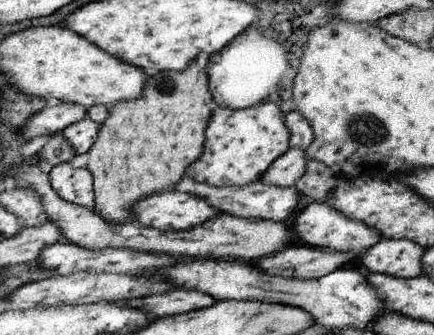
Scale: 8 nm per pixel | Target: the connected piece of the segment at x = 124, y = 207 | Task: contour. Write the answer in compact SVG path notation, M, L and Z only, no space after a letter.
M195 60L181 72L161 72L155 76L149 76L143 94L137 100L119 102L107 108L107 118L99 124L99 136L97 142L87 152L87 170L93 174L93 188L95 188L95 206L99 208L99 214L105 222L113 224L125 224L133 222L131 210L135 204L143 198L149 198L151 194L163 194L169 192L173 184L181 178L183 170L187 170L193 162L197 162L203 154L205 146L205 132L209 122L209 78L205 68L197 68Z

